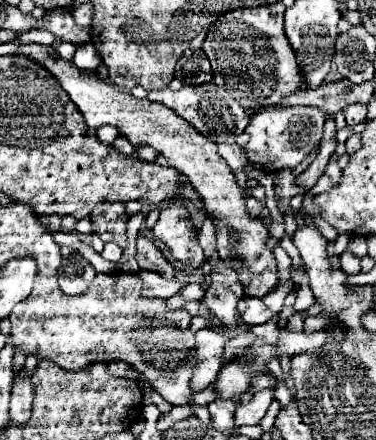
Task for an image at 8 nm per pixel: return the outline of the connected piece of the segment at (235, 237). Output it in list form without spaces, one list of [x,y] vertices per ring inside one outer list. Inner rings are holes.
[[[20,44],[16,48],[18,56],[26,56],[46,68],[66,90],[74,106],[84,116],[84,122],[88,128],[98,128],[102,124],[116,126],[120,136],[126,136],[132,146],[152,146],[156,148],[176,170],[180,170],[194,190],[202,196],[206,212],[210,212],[216,220],[216,250],[220,258],[238,274],[244,294],[254,298],[264,298],[268,292],[274,290],[274,254],[266,248],[268,230],[258,218],[250,218],[246,214],[246,200],[242,198],[242,190],[234,180],[232,170],[228,168],[226,160],[220,158],[218,148],[214,142],[198,134],[192,126],[186,126],[178,114],[172,110],[166,110],[166,106],[158,106],[156,102],[148,102],[134,98],[128,92],[118,90],[116,86],[102,82],[98,76],[82,74],[72,60],[56,58],[48,52],[42,44]]]

